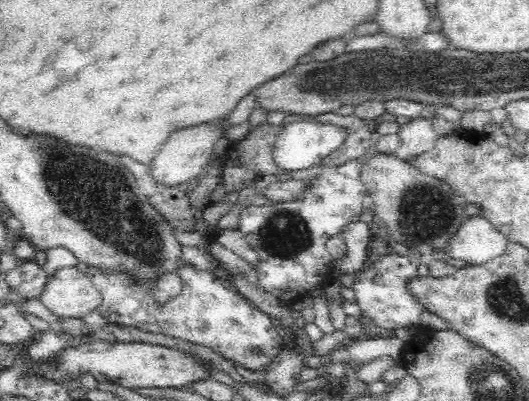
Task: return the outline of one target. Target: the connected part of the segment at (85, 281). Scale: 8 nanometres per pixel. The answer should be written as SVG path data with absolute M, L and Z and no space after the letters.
M75 266L61 267L48 276L39 301L57 317L82 319L89 311L97 309L101 295L87 274Z

